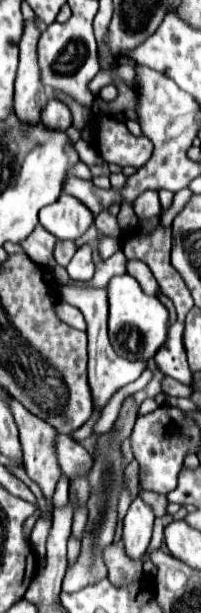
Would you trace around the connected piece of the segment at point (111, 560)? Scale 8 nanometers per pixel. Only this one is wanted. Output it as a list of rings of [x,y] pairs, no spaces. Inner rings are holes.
[[[121,540],[107,546],[103,552],[103,558],[109,568],[111,584],[115,584],[119,588],[123,584],[131,584],[131,580],[139,580],[139,576],[143,576],[143,562],[127,558]]]

